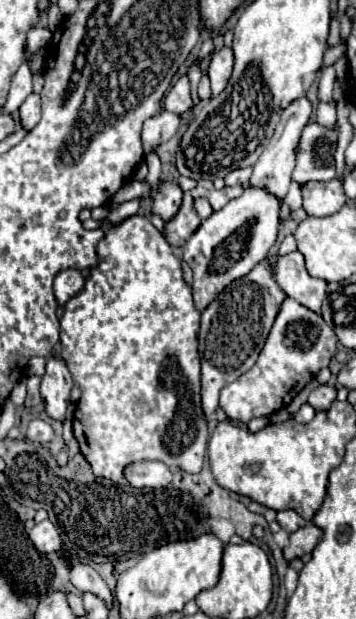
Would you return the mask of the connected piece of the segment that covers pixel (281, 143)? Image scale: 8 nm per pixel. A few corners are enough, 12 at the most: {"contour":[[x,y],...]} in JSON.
{"contour":[[312,102],[282,110],[272,140],[254,164],[252,186],[284,200]]}

